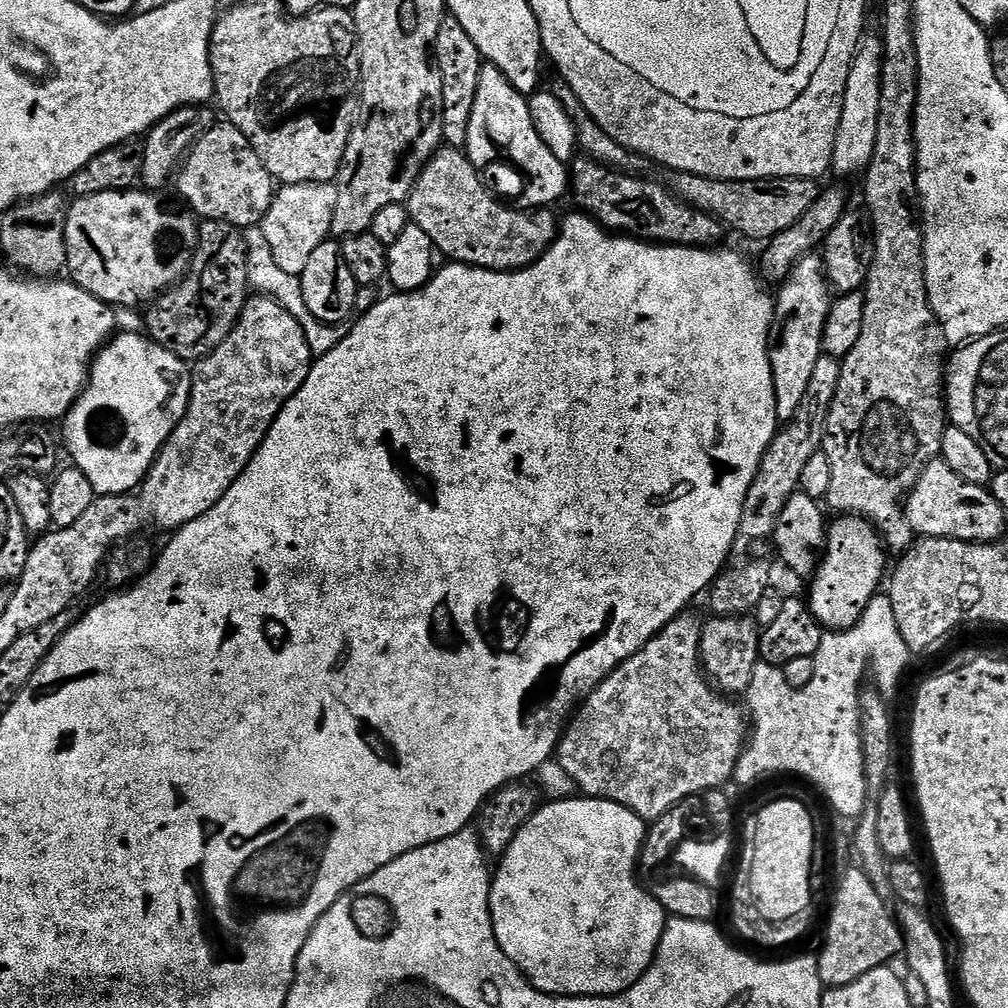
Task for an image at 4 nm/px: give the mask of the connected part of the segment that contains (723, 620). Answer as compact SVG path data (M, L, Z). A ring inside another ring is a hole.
M751 615L712 616L700 629L700 662L711 683L723 695L740 698L750 686L752 672L761 663L760 633L762 628Z

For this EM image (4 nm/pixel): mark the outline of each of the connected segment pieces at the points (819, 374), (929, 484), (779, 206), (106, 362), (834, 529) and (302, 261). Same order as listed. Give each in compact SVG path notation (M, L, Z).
M821 354L818 358L801 405L798 406L792 420L787 421L772 439L772 445L768 447L768 453L762 458L758 474L746 494L744 516L740 520L741 533L752 528L754 530L764 528L764 538L773 535L779 515L786 506L787 500L798 491L806 462L813 458L821 447L824 424L827 422L828 411L831 403L834 402L835 392L838 390L840 368L841 361L835 356Z
M943 458L929 462L917 484L903 502L906 518L915 535L937 540L961 540L971 544L991 544L1005 535L1006 509L992 497L985 485L966 482Z
M672 172L667 187L676 199L719 220L725 229L733 228L748 240L769 242L776 235L794 226L821 194L815 180L790 178L789 180L711 180L695 176L692 172Z
M122 332L113 335L97 351L90 365L90 375L84 391L72 403L72 409L62 420L63 447L66 452L68 447L72 455L71 463L90 480L96 496L122 496L139 488L152 469L160 449L178 422L182 422L192 393L192 372L185 361L147 335Z
M841 515L836 519L838 520L831 521L827 529L827 541L810 580L812 589L806 595L806 603L816 615L816 620L828 630L849 629L859 622L867 604L881 591L880 579L884 576L884 554L886 555L885 543L871 522L856 515Z
M335 183L331 184L286 184L273 195L272 205L264 215L262 227L266 234L266 242L270 242L270 254L274 254L274 262L286 270L286 274L300 276L306 270L306 262L310 262L310 254L318 250L325 240L329 239L334 218L334 206L338 202Z

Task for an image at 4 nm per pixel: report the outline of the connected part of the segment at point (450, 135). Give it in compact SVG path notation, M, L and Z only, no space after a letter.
M451 14L445 15L438 30L434 49L434 64L442 78L442 102L444 103L442 134L443 143L449 148L463 149L470 134L470 110L474 110L474 94L478 94L478 74L482 57L478 46L470 42L470 34L462 30Z

